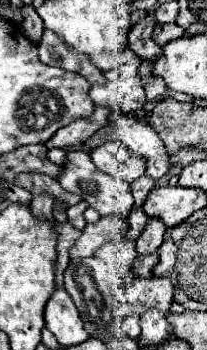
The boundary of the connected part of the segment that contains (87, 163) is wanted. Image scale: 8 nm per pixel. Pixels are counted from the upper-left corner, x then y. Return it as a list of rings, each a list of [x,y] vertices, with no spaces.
[[[71,151],[67,155],[67,161],[65,161],[65,169],[63,173],[59,175],[59,181],[63,185],[63,189],[71,191],[71,193],[79,193],[87,203],[89,207],[97,209],[99,215],[119,215],[119,217],[127,217],[131,207],[133,207],[133,197],[131,197],[131,187],[129,183],[123,183],[121,179],[115,179],[107,173],[101,173],[89,153],[85,151]]]

